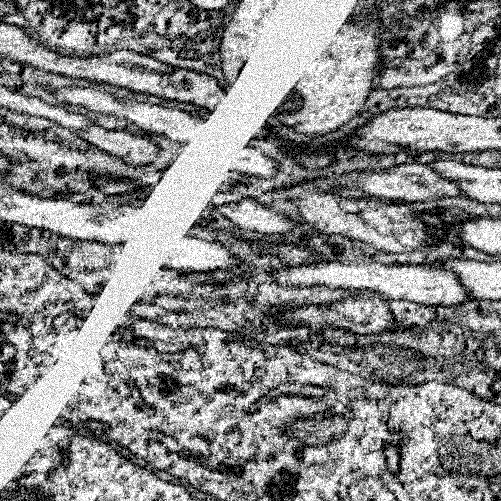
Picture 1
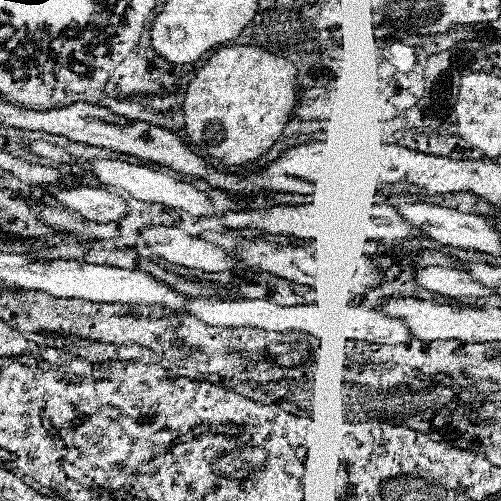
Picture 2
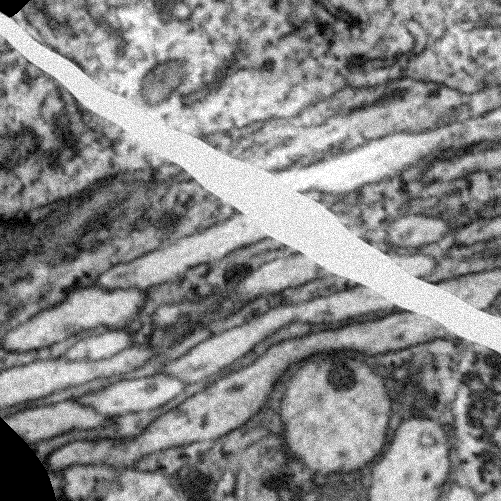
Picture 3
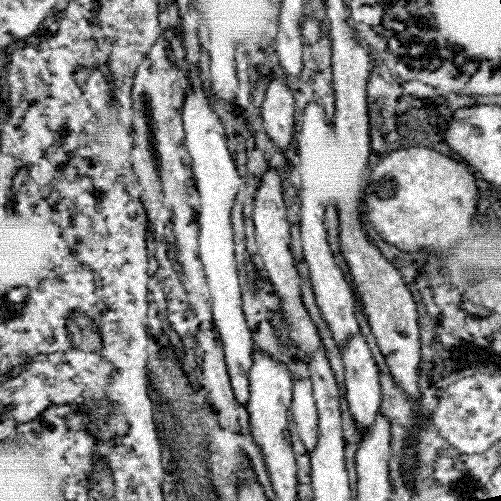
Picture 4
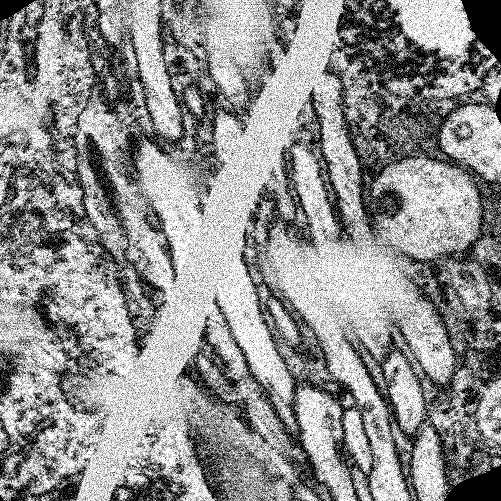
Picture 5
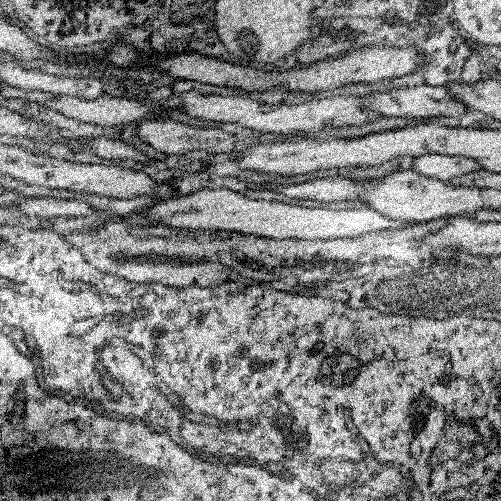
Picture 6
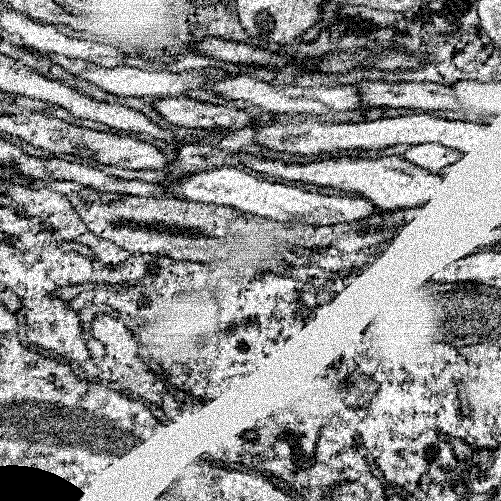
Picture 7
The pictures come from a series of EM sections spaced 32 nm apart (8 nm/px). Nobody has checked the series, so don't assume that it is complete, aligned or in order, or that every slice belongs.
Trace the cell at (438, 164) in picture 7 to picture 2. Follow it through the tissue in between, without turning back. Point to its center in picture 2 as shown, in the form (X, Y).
(450, 283)

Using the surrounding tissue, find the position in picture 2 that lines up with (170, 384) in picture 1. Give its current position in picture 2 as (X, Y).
(84, 415)

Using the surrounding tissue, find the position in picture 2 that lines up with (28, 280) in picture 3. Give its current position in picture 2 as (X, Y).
(464, 372)

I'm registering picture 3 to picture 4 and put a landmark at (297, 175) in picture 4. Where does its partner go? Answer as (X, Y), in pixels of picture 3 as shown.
(337, 289)

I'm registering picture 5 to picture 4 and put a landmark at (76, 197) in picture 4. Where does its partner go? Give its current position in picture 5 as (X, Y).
(31, 252)

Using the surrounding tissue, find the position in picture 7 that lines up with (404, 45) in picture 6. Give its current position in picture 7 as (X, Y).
(424, 44)

